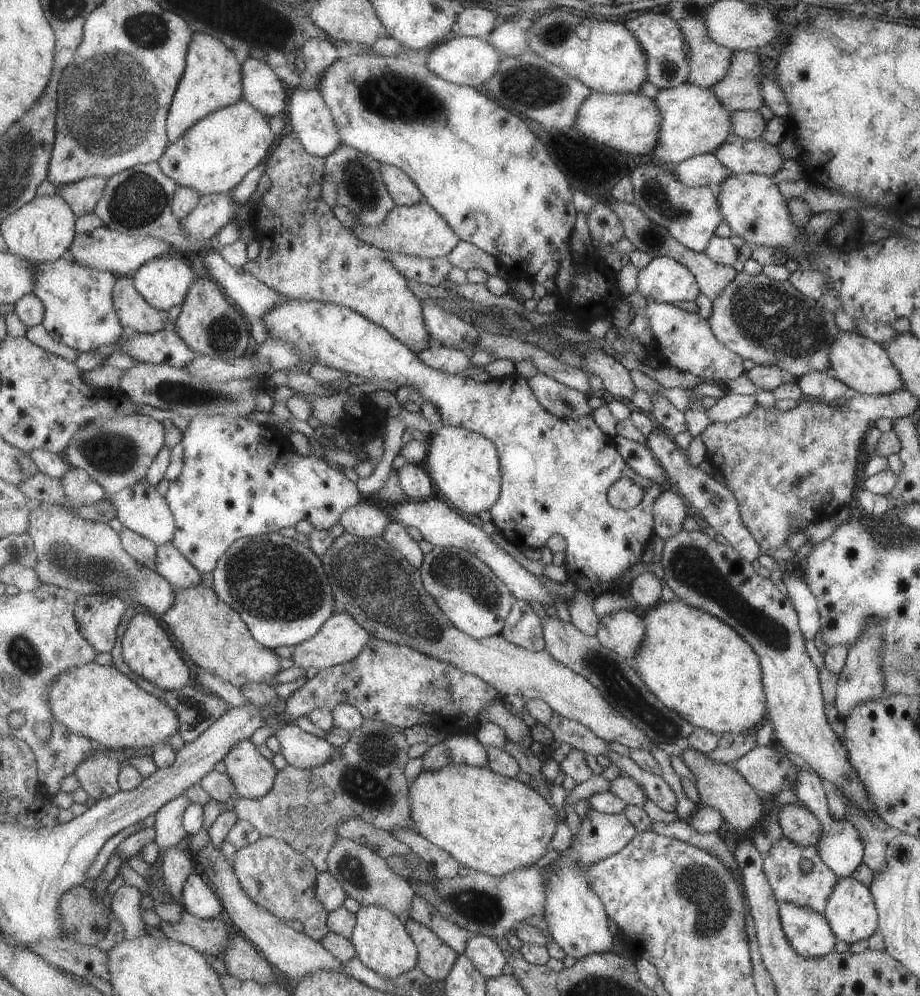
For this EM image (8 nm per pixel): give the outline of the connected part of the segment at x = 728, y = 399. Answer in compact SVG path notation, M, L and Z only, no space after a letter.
M727 392L722 398L717 399L712 409L705 409L705 414L711 416L712 423L727 423L747 416L749 410L756 406L754 395L737 395Z

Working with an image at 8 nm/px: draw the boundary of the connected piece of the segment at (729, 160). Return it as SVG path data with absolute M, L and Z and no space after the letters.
M731 137L712 152L716 160L731 175L756 173L772 177L782 165L778 148L760 139L739 139Z

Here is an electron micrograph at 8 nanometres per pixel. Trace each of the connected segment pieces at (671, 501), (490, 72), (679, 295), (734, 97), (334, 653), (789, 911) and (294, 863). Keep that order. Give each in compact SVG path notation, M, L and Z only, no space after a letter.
M663 489L655 498L651 512L653 512L653 535L663 541L683 529L682 524L686 516L685 504L675 491Z
M453 38L448 42L437 45L426 59L425 67L437 77L448 82L469 87L483 88L496 73L500 63L507 57L496 50L490 43L479 38Z
M655 257L640 271L636 292L655 303L695 301L697 282L685 266L670 257Z
M733 51L727 73L710 90L729 113L757 111L763 105L759 82L764 74L755 53Z
M337 611L325 622L325 626L319 630L319 634L315 634L311 640L296 646L292 660L295 666L300 668L313 667L319 670L333 668L358 658L359 654L365 650L365 646L371 642L371 638L373 638L371 632L365 630L350 613Z
M776 900L781 930L793 951L803 958L821 958L834 950L835 936L824 914Z
M262 837L261 840L238 850L233 864L235 874L247 892L259 906L283 921L297 920L304 926L305 934L314 940L323 941L329 934L328 917L330 911L317 895L320 871L315 864L297 852L286 841L274 837Z

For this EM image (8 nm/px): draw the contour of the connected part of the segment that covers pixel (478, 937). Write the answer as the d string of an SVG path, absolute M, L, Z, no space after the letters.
M474 934L473 938L467 942L467 950L464 954L471 958L471 962L487 980L502 976L503 968L505 964L508 964L497 939L488 935Z

